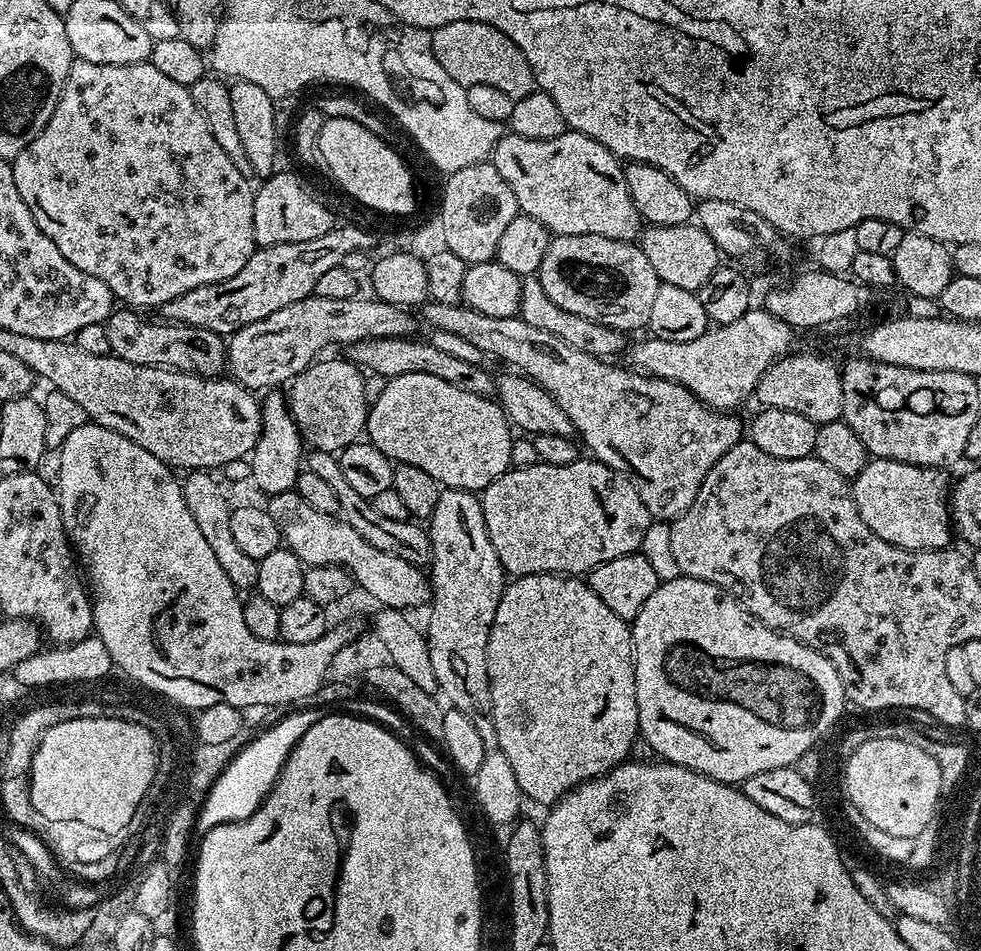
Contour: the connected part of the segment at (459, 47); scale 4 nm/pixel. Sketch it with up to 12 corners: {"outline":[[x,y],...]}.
{"outline":[[448,22],[431,50],[464,87],[537,91],[522,50],[488,23]]}

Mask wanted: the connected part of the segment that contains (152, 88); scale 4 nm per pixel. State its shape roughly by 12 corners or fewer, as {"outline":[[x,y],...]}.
{"outline":[[73,59],[11,161],[136,310],[250,262],[254,184],[186,86]]}

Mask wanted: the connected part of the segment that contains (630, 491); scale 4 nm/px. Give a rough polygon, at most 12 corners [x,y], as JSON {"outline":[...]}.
{"outline":[[595,458],[482,489],[512,578],[587,574],[654,523]]}

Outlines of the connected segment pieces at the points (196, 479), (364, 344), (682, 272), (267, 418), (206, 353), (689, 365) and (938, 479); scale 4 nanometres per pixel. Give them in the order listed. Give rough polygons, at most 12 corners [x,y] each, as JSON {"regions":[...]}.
{"regions":[[[208,470],[183,477],[186,506],[226,578],[255,589],[258,561],[230,530],[234,508]],[[374,338],[346,348],[365,373],[430,374],[495,397],[484,364],[421,338]],[[694,222],[638,243],[661,283],[698,292],[722,262]],[[283,391],[260,400],[252,480],[265,497],[295,489],[306,441]],[[113,311],[113,356],[219,377],[226,340],[185,324]],[[763,307],[694,342],[647,338],[631,363],[736,410],[794,330]],[[869,459],[851,481],[878,538],[949,547],[947,471]]]}

